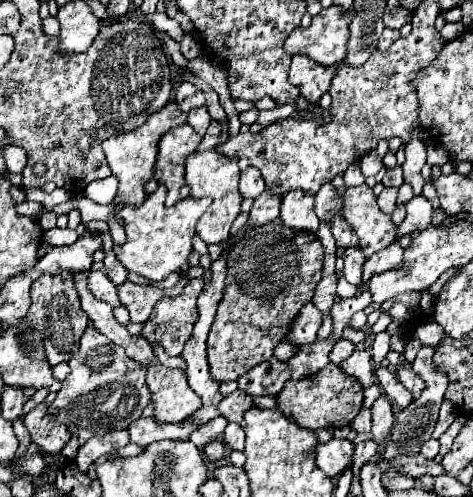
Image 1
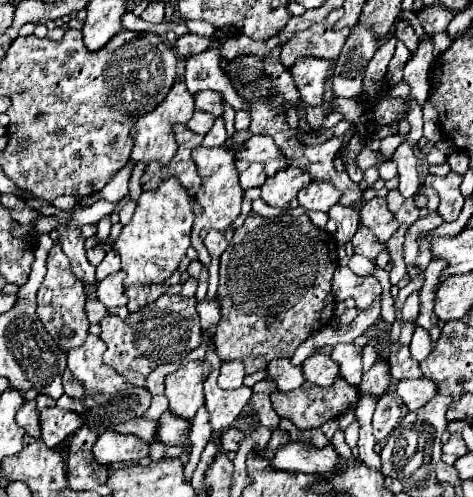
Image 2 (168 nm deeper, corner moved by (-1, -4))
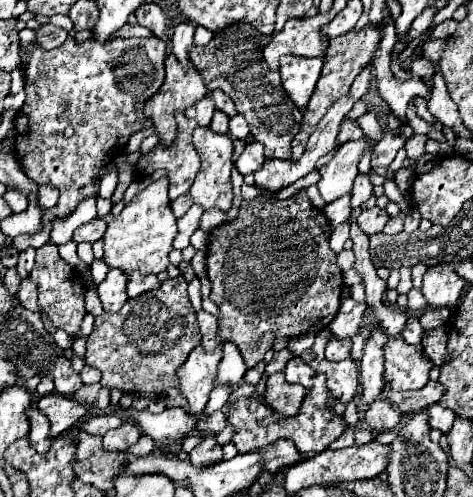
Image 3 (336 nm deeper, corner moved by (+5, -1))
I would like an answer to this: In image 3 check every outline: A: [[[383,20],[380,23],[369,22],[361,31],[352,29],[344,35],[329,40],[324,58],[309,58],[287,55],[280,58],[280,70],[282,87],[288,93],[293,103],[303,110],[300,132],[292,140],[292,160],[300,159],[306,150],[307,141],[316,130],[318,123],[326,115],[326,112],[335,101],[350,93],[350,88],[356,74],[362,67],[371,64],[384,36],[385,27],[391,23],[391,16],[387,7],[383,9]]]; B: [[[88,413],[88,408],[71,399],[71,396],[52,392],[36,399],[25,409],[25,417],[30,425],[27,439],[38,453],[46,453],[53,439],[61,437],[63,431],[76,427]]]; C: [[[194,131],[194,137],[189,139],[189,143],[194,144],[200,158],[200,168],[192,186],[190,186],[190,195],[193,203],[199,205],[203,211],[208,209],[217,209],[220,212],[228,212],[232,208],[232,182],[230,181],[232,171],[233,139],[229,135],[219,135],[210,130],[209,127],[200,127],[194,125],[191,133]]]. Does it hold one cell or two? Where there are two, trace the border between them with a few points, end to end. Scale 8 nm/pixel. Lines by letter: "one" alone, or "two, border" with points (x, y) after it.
A: two, border (323, 58), (319, 76), (304, 110)
B: two, border (35, 402), (36, 408), (47, 419), (48, 436), (52, 440)
C: one

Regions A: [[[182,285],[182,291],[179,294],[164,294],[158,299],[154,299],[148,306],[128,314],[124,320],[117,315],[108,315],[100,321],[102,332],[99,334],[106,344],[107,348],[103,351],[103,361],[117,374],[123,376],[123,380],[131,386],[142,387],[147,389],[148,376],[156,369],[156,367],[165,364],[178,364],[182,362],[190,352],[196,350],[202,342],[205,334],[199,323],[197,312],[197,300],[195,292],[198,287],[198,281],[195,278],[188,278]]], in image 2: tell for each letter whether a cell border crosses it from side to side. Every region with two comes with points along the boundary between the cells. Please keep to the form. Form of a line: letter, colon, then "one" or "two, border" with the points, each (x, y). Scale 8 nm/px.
A: one

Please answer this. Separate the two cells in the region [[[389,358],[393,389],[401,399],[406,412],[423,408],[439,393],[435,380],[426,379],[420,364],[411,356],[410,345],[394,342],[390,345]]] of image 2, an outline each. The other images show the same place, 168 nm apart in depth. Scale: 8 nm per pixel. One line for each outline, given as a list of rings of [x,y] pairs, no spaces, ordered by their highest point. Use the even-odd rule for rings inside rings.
[[[394,342],[390,345],[389,358],[391,366],[391,375],[394,382],[417,379],[423,375],[420,364],[411,356],[410,345],[402,345]]]
[[[424,375],[417,379],[394,382],[393,389],[403,402],[406,412],[423,408],[439,393],[438,383],[426,379]]]

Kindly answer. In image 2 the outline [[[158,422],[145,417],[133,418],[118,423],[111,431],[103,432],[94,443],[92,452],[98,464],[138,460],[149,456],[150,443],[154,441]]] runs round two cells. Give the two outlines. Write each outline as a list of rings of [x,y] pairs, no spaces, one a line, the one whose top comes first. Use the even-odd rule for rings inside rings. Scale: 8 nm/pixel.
[[[145,417],[133,418],[127,422],[118,423],[118,425],[111,427],[111,431],[117,434],[131,434],[137,436],[138,439],[152,443],[156,431],[158,428],[158,422],[147,420]]]
[[[113,431],[103,432],[94,443],[92,452],[98,464],[110,465],[112,462],[138,460],[149,456],[150,443],[131,434],[117,434]]]

